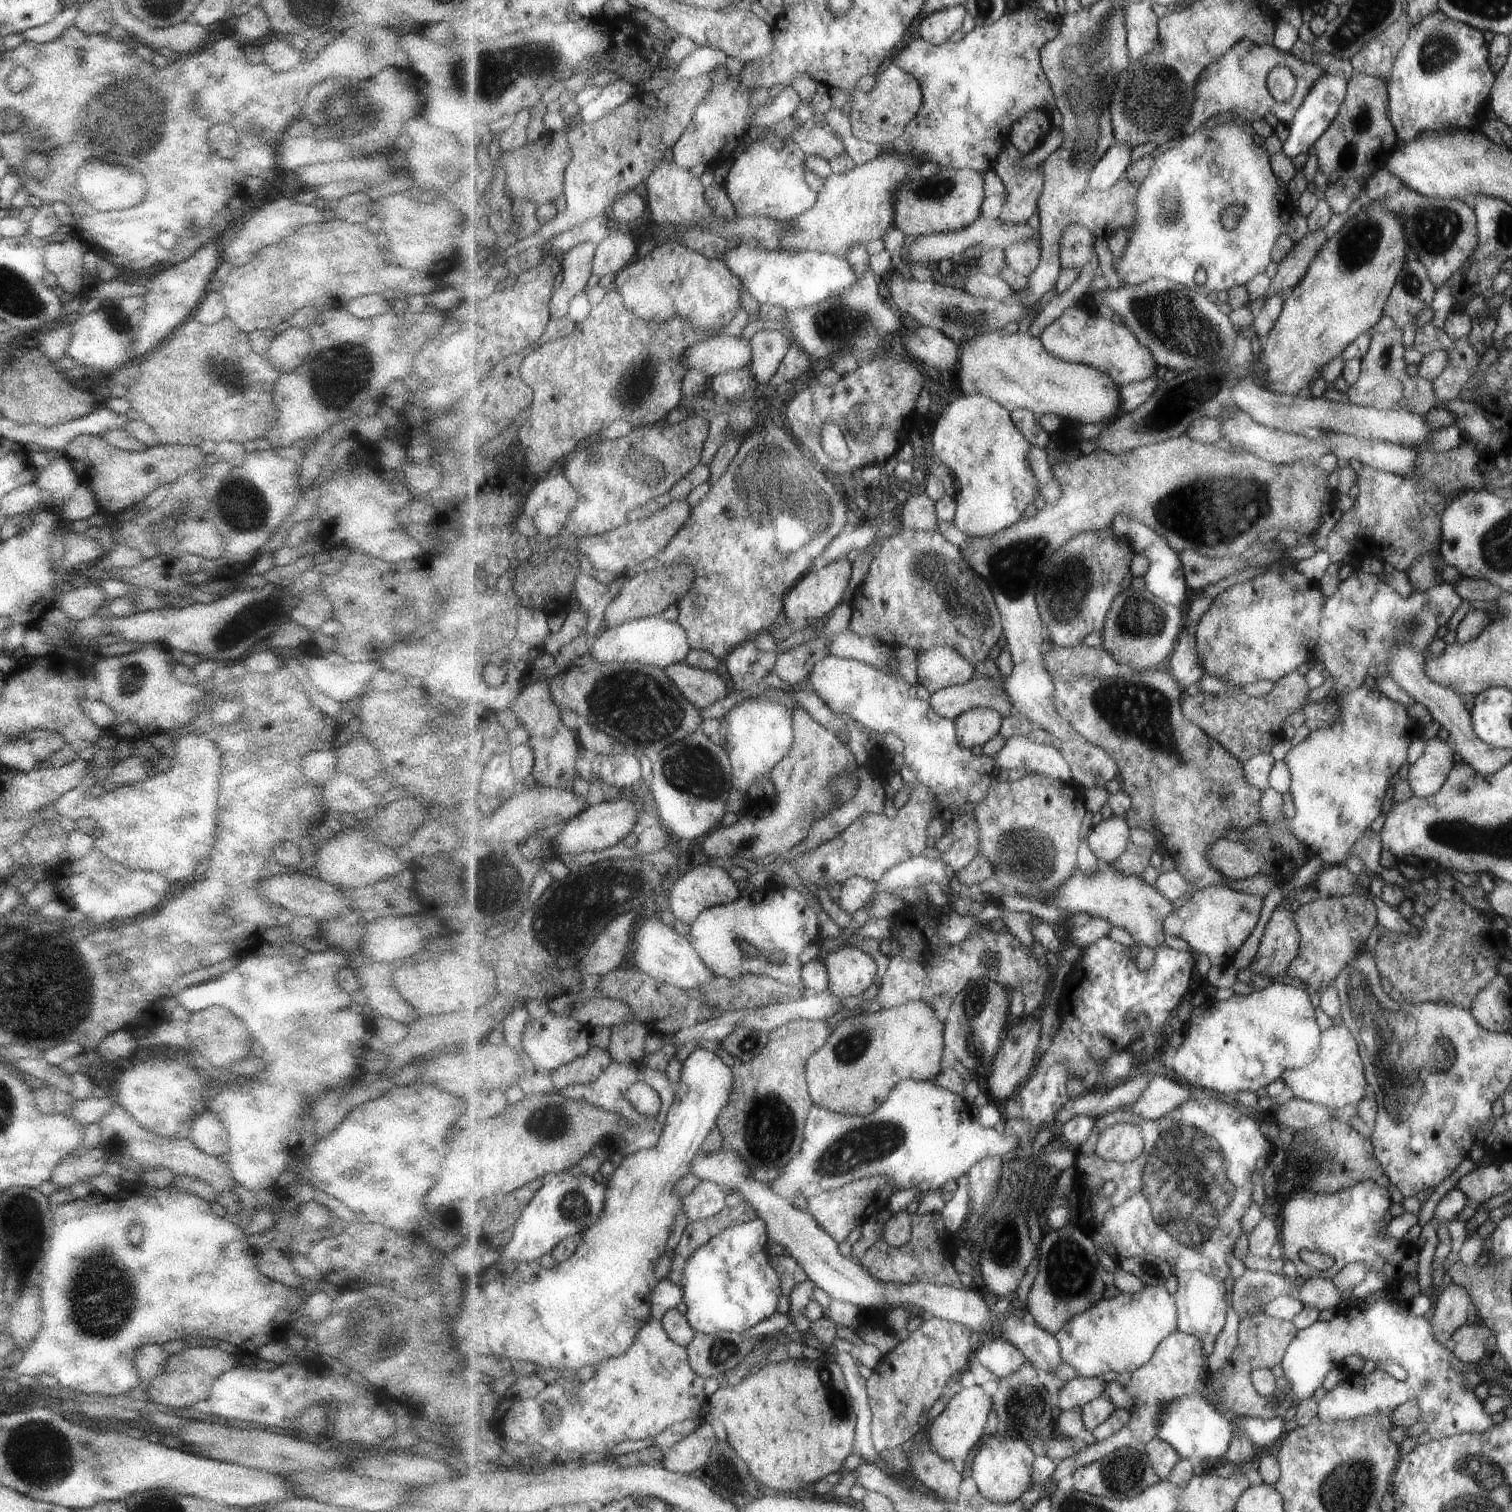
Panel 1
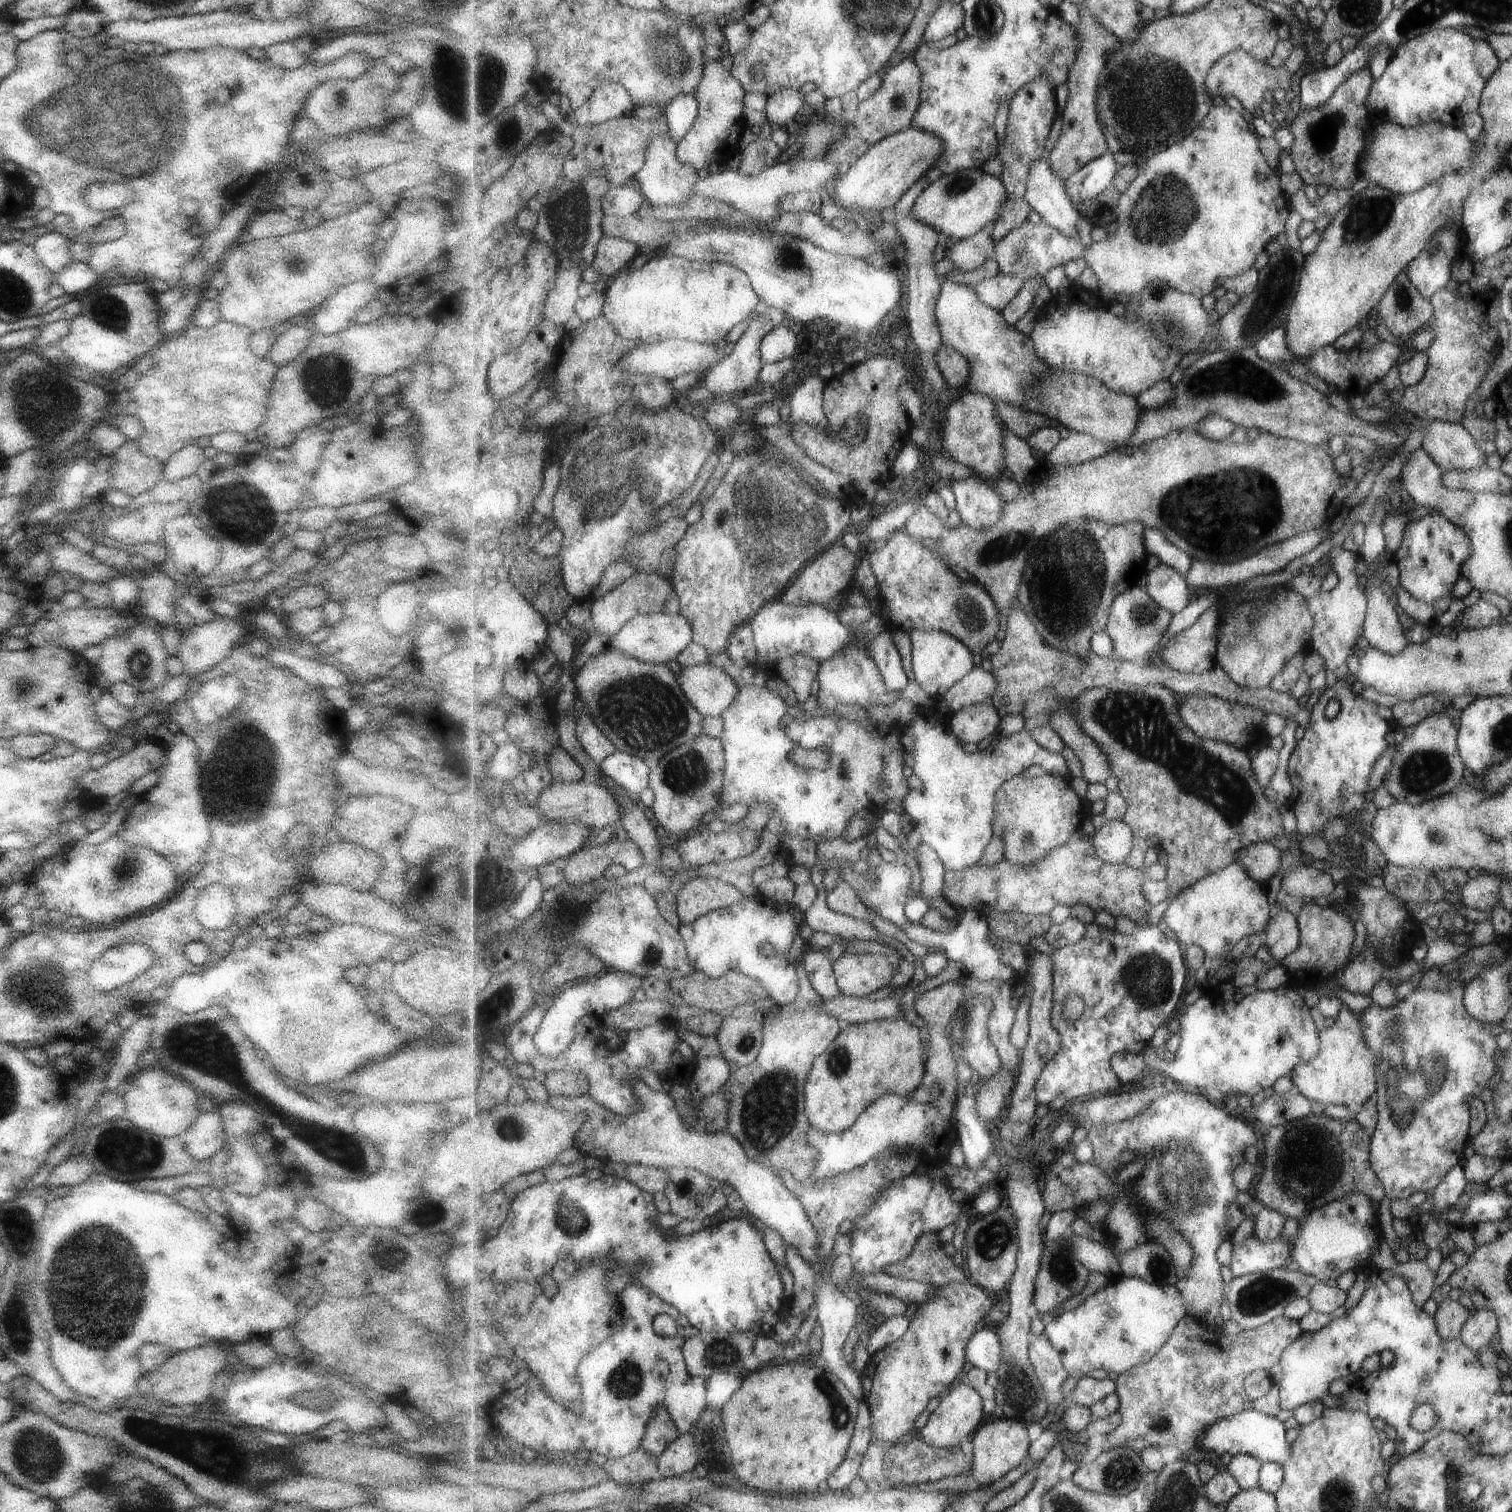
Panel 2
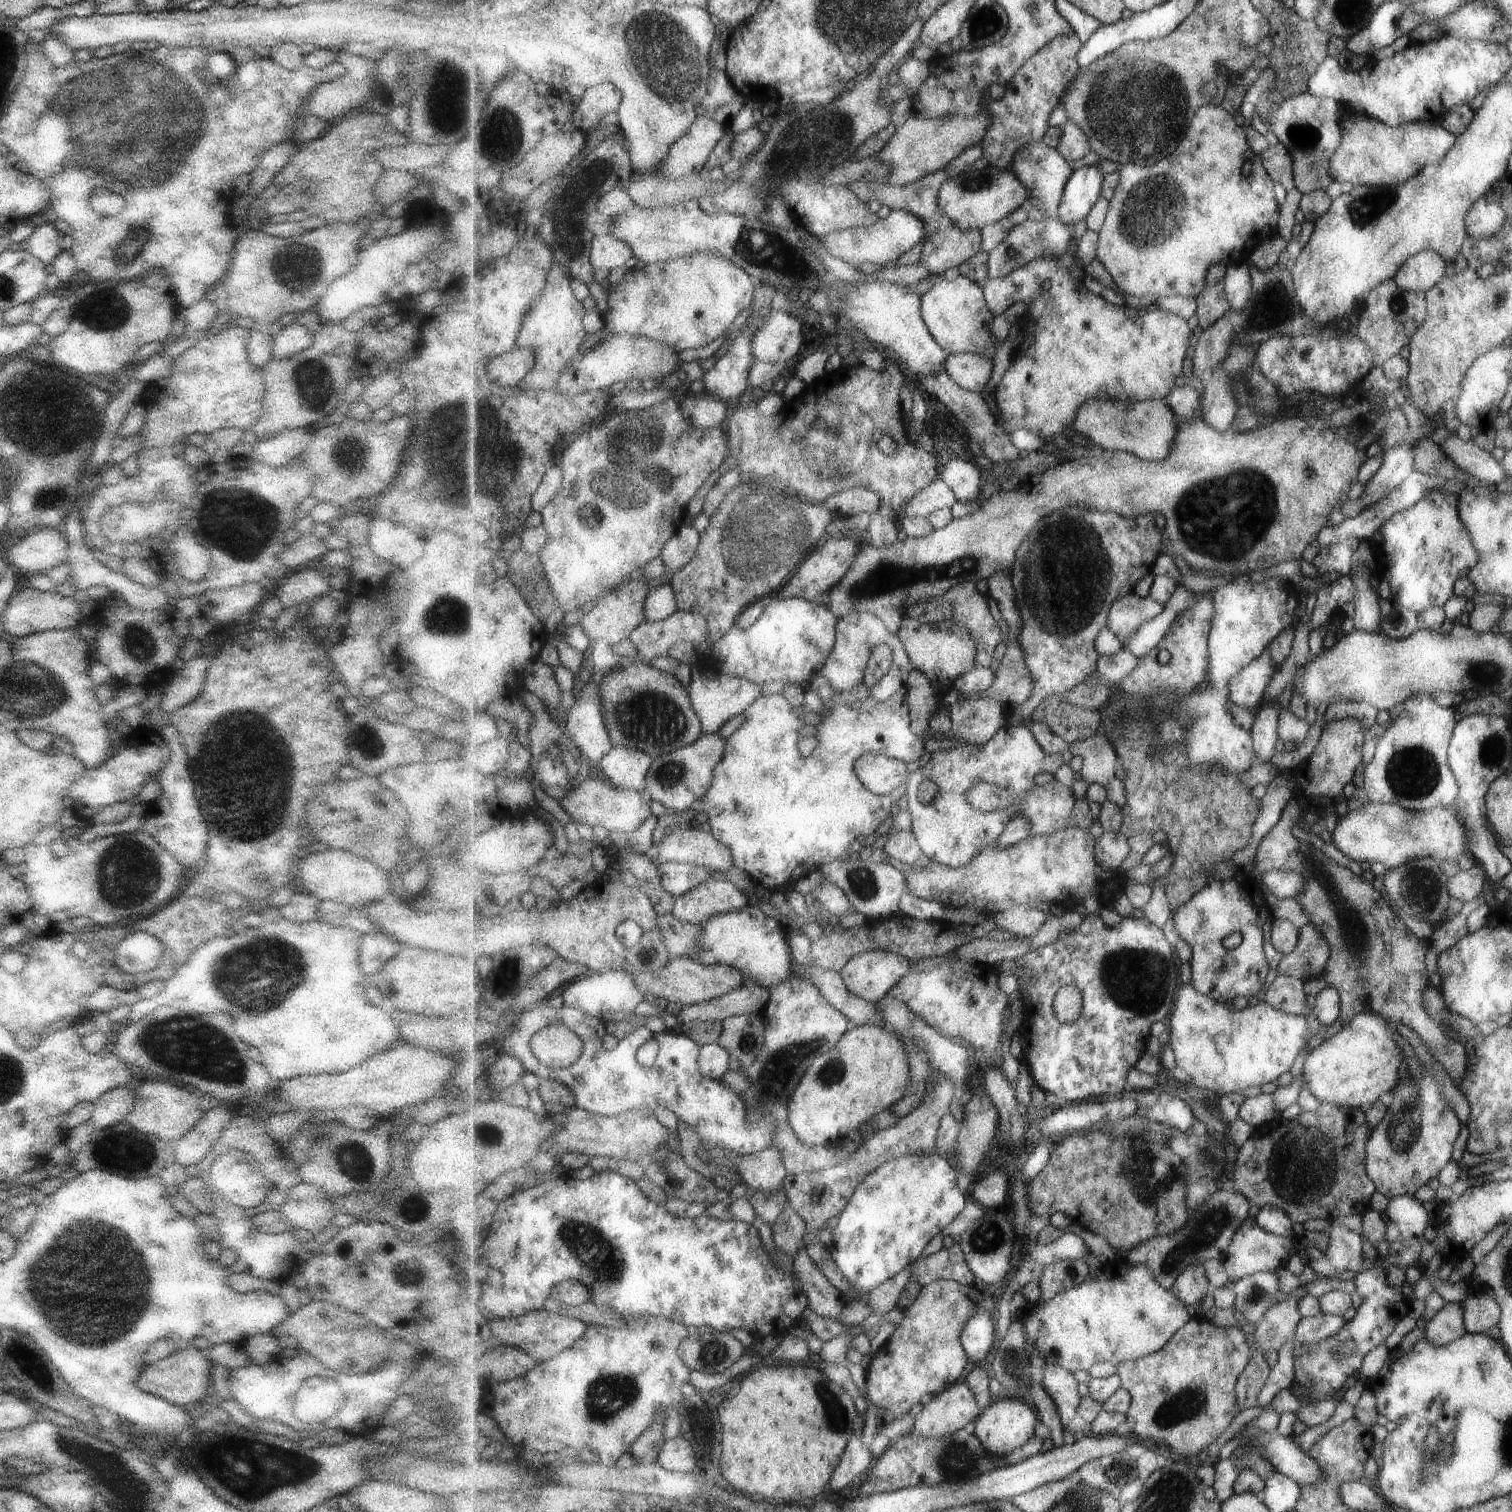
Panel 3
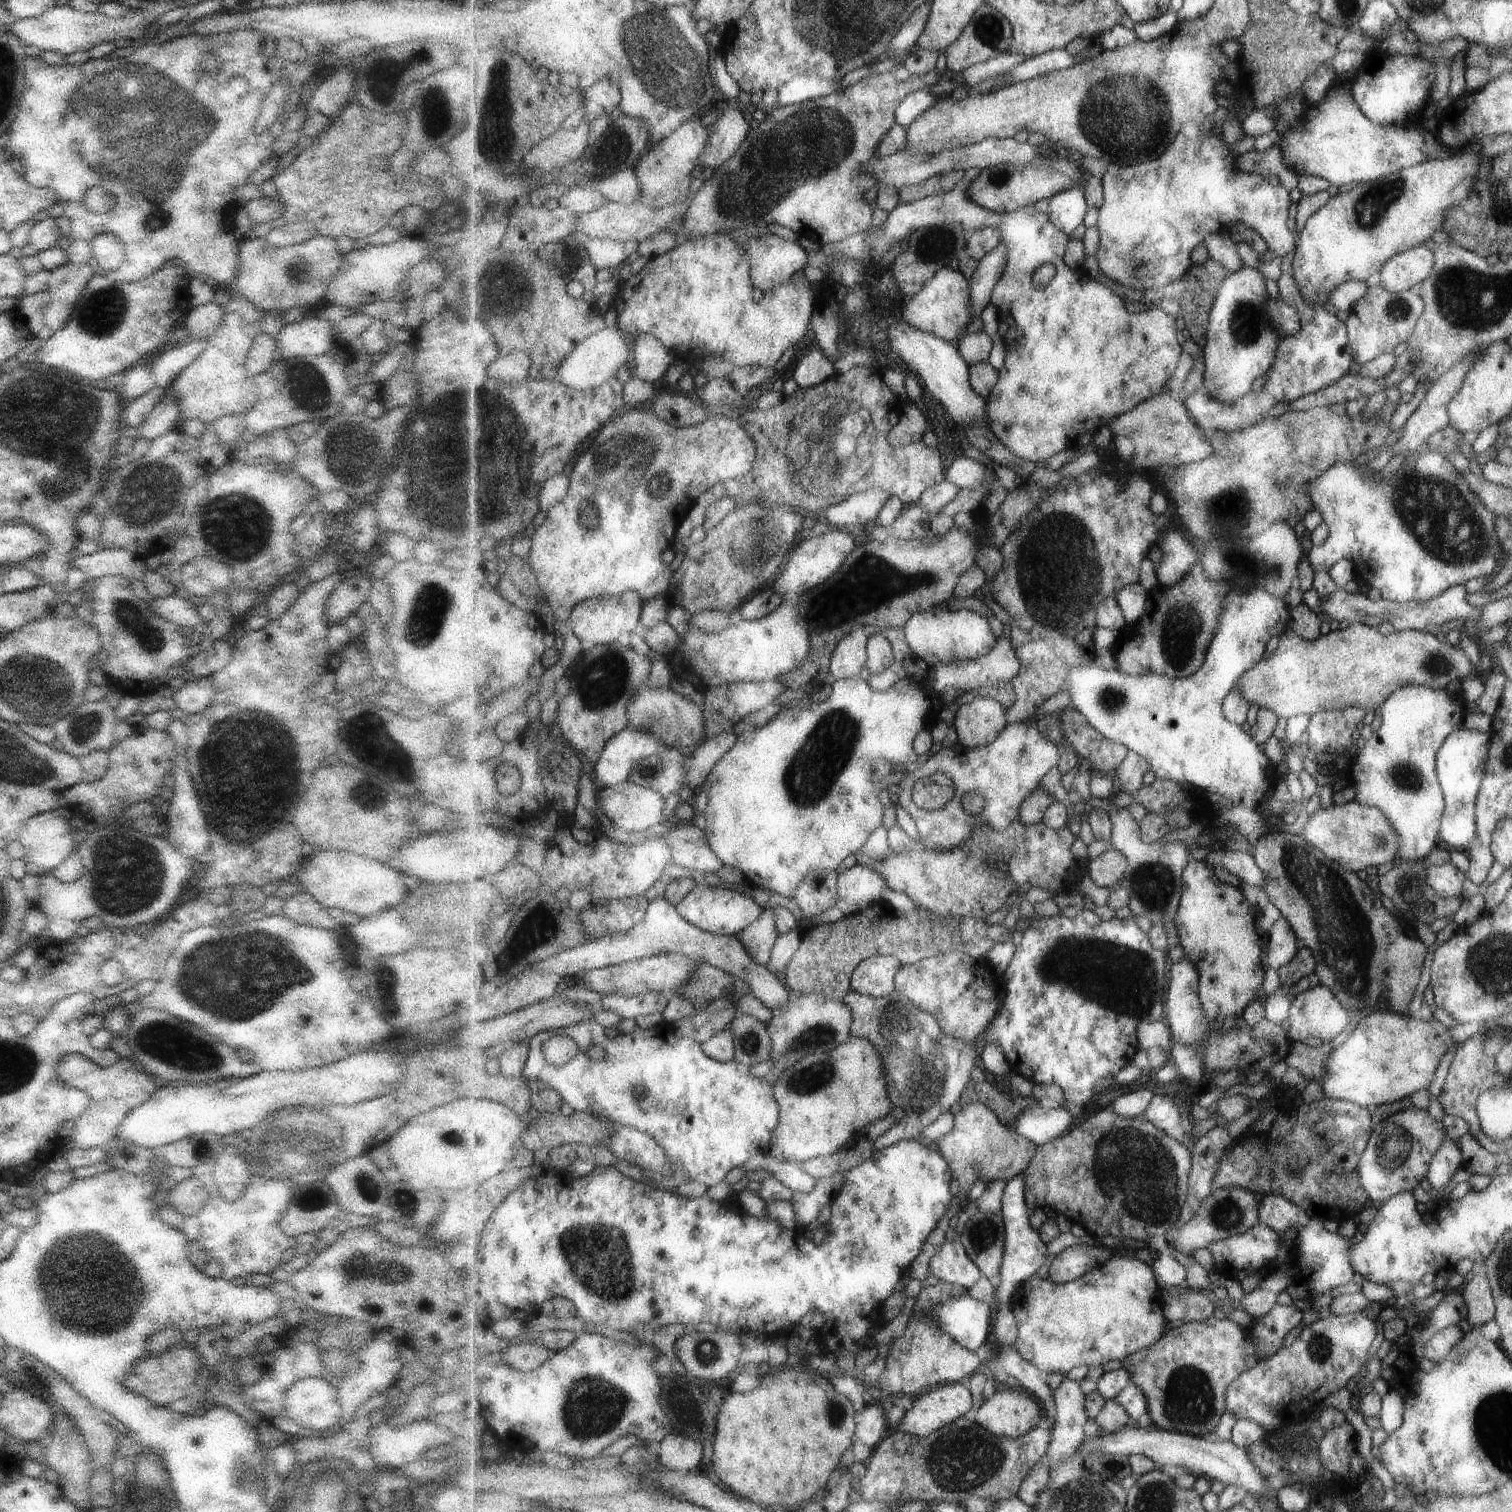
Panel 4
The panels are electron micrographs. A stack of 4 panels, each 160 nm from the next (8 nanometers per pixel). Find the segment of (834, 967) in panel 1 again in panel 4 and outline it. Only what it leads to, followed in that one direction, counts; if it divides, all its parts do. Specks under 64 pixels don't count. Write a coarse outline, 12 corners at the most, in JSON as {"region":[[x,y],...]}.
{"region":[[869,957],[853,971],[852,990],[874,997],[896,990],[902,965]]}

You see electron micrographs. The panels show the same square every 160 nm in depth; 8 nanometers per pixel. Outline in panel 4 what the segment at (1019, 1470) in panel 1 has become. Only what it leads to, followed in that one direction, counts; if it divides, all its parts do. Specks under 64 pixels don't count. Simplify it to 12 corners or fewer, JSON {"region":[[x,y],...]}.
{"region":[[1021,1386],[989,1392],[975,1420],[1014,1439],[1044,1424]]}

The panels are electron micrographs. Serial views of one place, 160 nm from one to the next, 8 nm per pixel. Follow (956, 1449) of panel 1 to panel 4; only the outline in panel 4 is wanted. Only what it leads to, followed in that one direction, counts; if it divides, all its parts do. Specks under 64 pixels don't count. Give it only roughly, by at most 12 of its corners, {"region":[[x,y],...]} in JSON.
{"region":[[962,1382],[913,1397],[896,1428],[929,1436],[965,1416]]}

